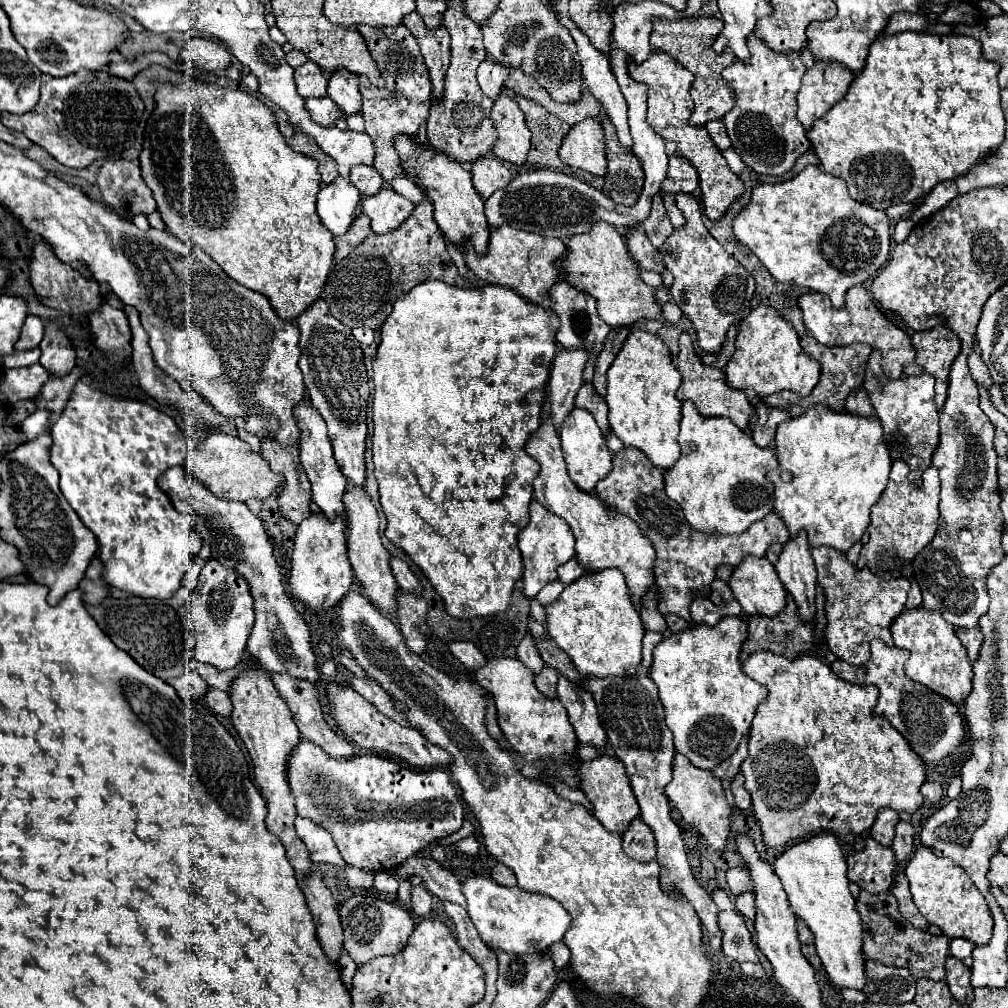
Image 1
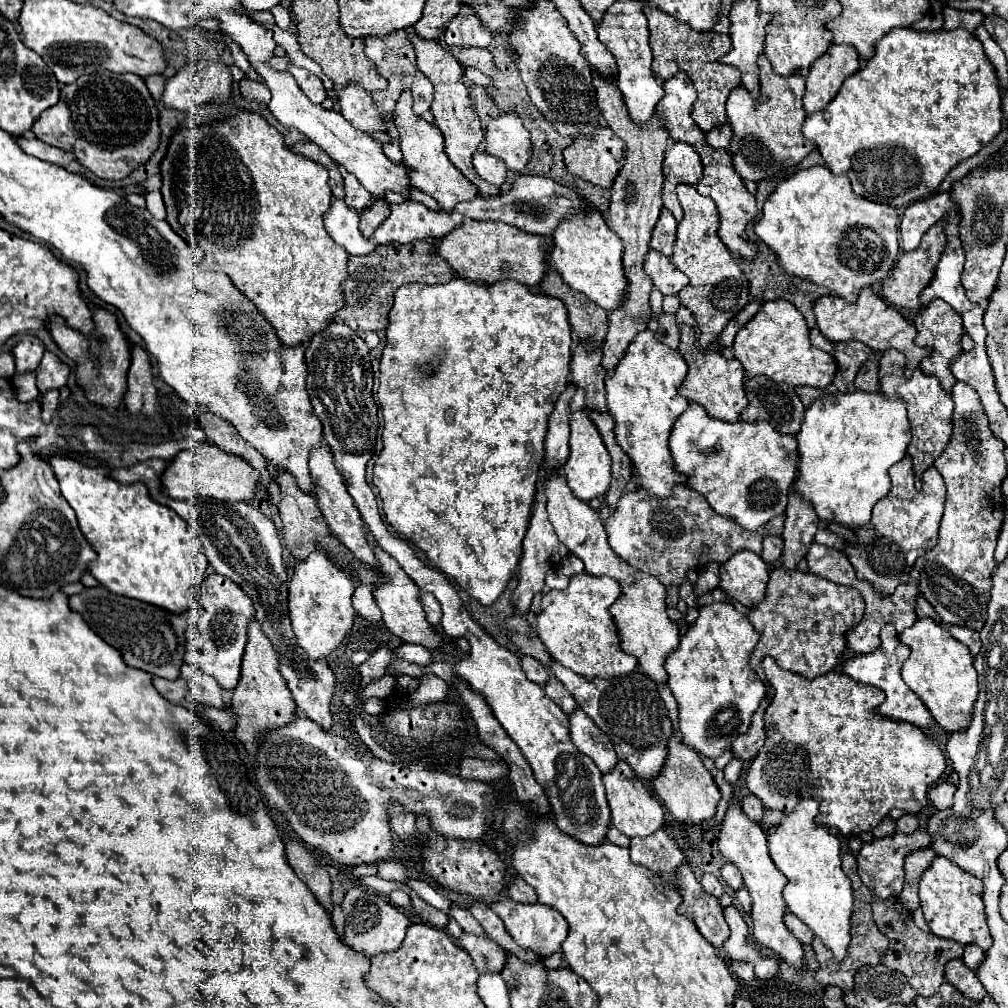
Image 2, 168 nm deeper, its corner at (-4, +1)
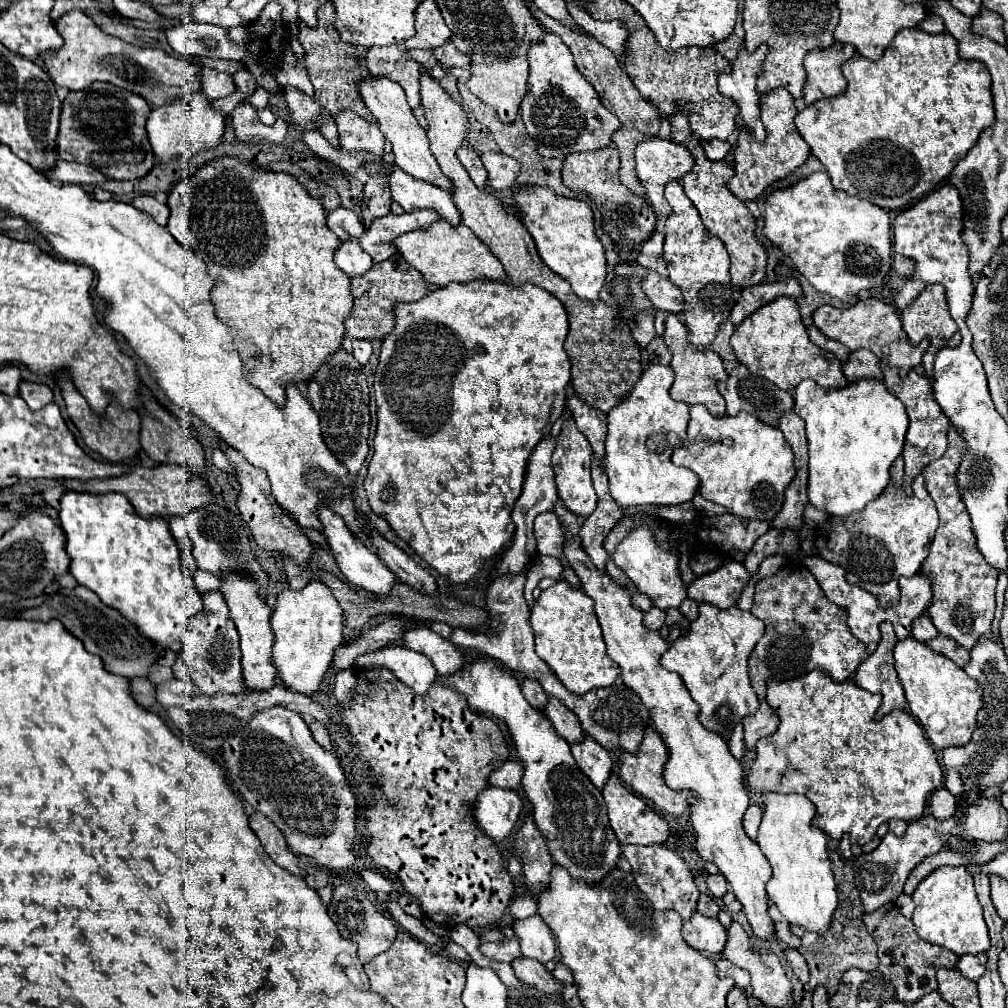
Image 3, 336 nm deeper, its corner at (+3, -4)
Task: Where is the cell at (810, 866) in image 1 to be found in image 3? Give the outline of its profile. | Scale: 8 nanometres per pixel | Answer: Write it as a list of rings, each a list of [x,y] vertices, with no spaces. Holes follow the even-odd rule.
[[[765,795],[765,809],[759,825],[757,843],[773,867],[773,877],[767,883],[769,899],[779,907],[791,925],[823,935],[837,909],[837,885],[827,855],[827,835],[813,827],[815,805],[805,795]]]

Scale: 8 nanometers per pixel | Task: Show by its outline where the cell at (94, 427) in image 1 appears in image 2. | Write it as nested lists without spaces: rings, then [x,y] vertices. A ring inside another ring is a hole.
[[[90,426],[80,428],[78,436],[82,438],[88,450],[94,450],[94,454],[104,458],[108,464],[90,468],[74,460],[54,456],[50,458],[50,466],[58,478],[62,496],[76,512],[78,526],[84,538],[98,554],[96,560],[88,564],[88,572],[114,594],[150,602],[168,612],[182,614],[190,606],[186,594],[196,582],[194,558],[200,550],[198,540],[194,540],[194,534],[190,534],[182,516],[178,516],[172,508],[150,500],[148,490],[142,482],[120,484],[112,480],[108,472],[112,468],[130,466],[148,458],[170,460],[182,448],[189,448],[190,441],[187,442],[188,439],[184,438],[181,441],[168,441],[166,446],[116,446],[104,442],[98,430]]]

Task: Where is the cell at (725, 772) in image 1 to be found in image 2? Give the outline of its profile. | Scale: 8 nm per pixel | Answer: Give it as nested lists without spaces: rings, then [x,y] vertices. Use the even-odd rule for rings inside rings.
[[[778,568],[770,572],[766,598],[748,614],[754,626],[764,626],[762,636],[750,656],[750,666],[756,670],[760,680],[764,680],[764,684],[768,686],[768,694],[762,700],[758,712],[752,716],[750,730],[738,736],[738,740],[734,740],[732,744],[734,756],[742,760],[752,760],[766,740],[764,710],[770,706],[774,690],[770,688],[768,678],[764,674],[762,658],[772,656],[782,668],[792,670],[793,673],[809,679],[822,676],[840,664],[842,654],[846,650],[846,634],[858,626],[862,614],[864,614],[862,594],[850,586],[840,586],[816,574],[800,572],[800,570]]]

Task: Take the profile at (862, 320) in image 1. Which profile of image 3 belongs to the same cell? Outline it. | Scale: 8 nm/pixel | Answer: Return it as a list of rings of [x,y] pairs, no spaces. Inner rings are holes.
[[[865,299],[865,301],[857,301],[853,307],[849,309],[837,309],[833,305],[821,305],[815,313],[813,313],[813,325],[829,339],[835,339],[843,345],[847,345],[851,351],[855,349],[869,349],[873,351],[877,357],[883,355],[883,347],[889,347],[889,365],[891,367],[899,367],[899,369],[915,369],[917,365],[921,365],[921,357],[927,351],[927,345],[911,345],[907,333],[901,327],[901,319],[895,311],[895,307],[891,303],[885,303],[881,299]]]

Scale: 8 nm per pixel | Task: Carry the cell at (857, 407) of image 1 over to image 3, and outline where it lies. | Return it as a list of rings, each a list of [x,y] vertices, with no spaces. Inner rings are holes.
[[[865,349],[849,353],[847,363],[843,365],[843,373],[845,373],[849,383],[859,381],[859,379],[877,379],[877,381],[881,381],[879,359],[871,351],[865,351]]]

